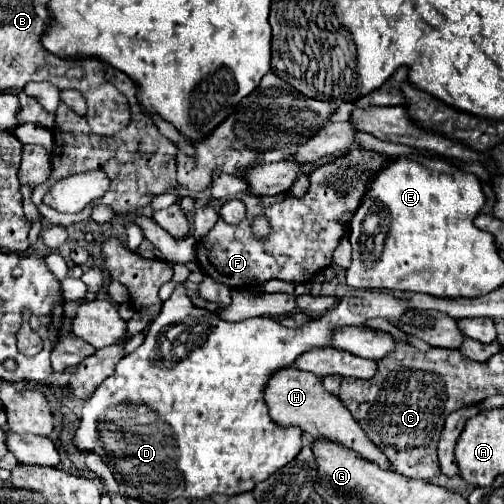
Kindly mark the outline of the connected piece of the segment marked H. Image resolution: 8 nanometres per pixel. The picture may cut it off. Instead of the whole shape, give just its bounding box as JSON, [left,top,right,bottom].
[263,366,391,470]

